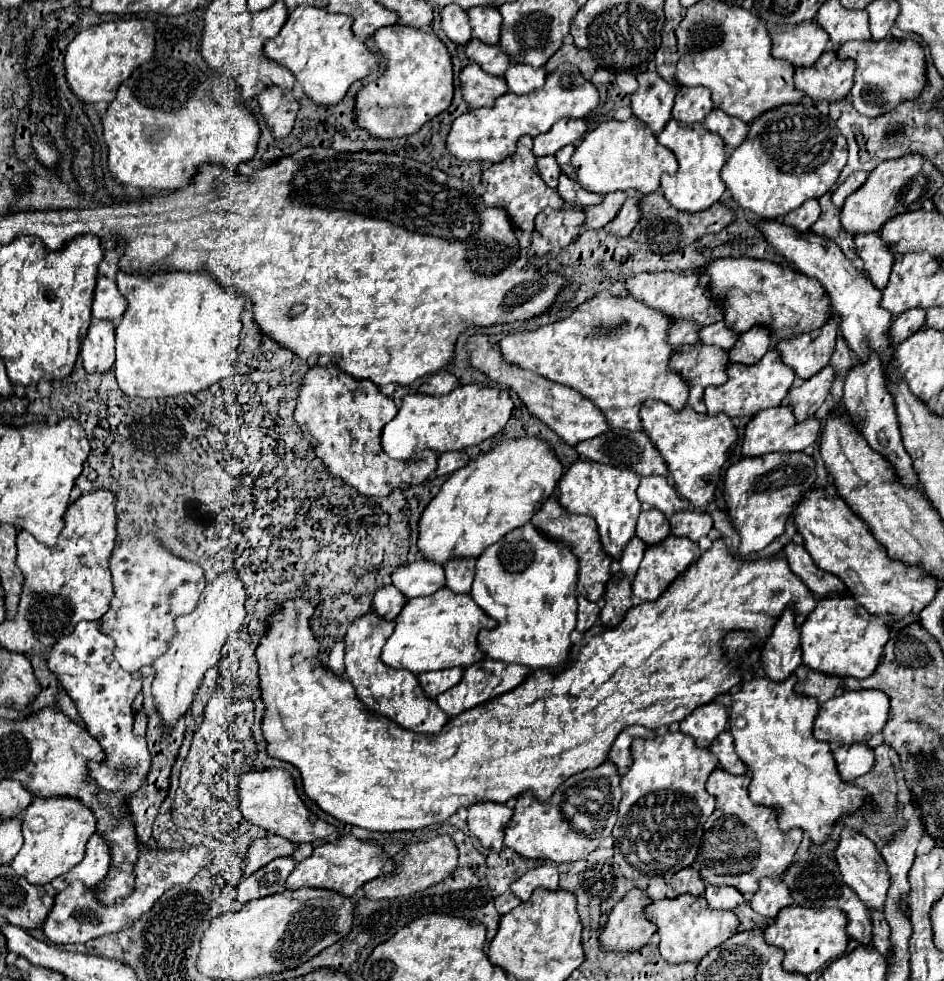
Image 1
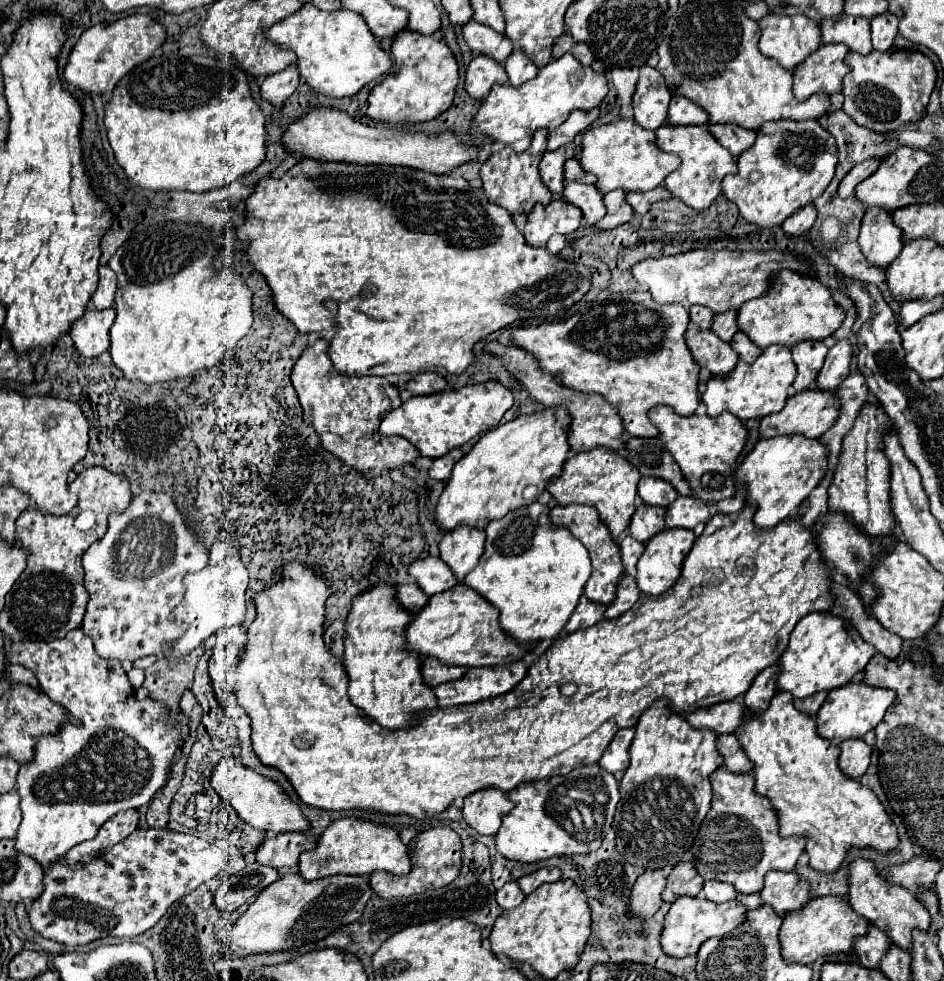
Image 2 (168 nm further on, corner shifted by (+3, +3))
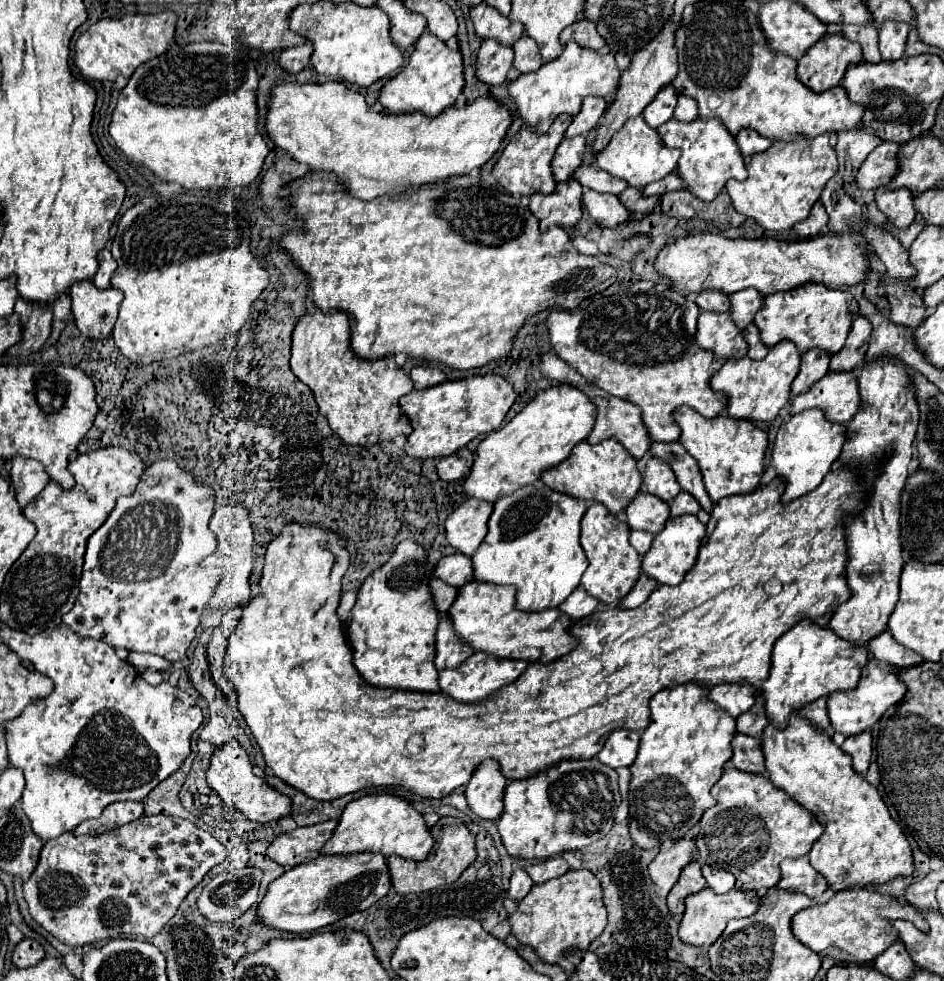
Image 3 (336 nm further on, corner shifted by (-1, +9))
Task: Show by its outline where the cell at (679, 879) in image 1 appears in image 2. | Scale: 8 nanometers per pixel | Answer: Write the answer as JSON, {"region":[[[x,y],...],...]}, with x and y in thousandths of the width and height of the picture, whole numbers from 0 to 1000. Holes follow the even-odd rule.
{"region":[[[719,880],[707,894],[707,904],[702,908],[702,918],[713,920],[721,912],[738,914],[745,904],[745,894],[738,890],[734,880]]]}

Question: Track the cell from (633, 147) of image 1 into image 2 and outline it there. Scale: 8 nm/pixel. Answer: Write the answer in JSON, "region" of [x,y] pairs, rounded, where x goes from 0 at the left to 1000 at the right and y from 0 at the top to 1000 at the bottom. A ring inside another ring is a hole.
{"region":[[[656,121],[645,127],[637,127],[632,131],[624,131],[618,136],[615,148],[615,170],[620,176],[632,178],[632,193],[637,197],[649,193],[662,195],[690,195],[702,187],[702,182],[719,170],[719,160],[704,156],[694,146],[694,136],[681,131],[671,121]]]}

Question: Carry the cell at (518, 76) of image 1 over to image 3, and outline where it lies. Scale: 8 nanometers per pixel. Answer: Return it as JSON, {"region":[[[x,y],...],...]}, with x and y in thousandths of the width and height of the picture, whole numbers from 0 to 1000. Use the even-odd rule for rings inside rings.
{"region":[[[554,36],[546,46],[543,46],[543,52],[546,52],[546,62],[543,62],[543,68],[550,72],[550,74],[563,74],[563,72],[569,72],[573,66],[575,66],[575,58],[571,54],[571,48],[569,44]]]}

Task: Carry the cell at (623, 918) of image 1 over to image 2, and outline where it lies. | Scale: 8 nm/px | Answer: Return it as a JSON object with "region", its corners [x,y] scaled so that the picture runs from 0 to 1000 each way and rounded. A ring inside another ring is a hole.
{"region":[[[702,886],[683,888],[668,908],[668,931],[679,937],[690,937],[700,925],[700,910],[707,902]]]}

